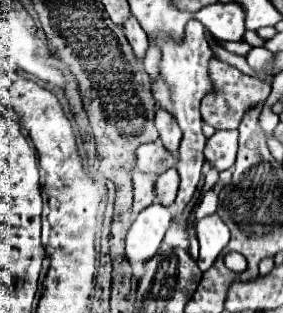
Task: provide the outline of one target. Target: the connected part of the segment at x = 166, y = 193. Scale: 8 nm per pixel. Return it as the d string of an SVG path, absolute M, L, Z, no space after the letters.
M170 168L164 174L160 174L156 178L156 194L158 194L158 200L162 204L166 204L166 206L174 204L176 192L178 192L178 184L180 184L180 176L178 176L178 170L176 168Z

